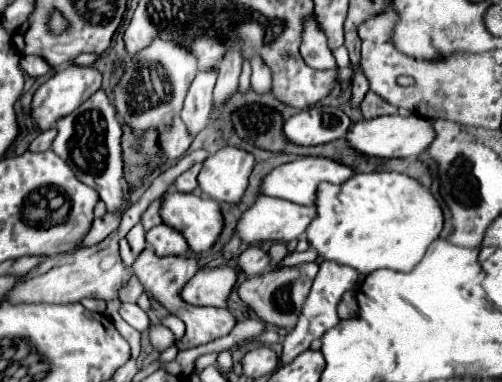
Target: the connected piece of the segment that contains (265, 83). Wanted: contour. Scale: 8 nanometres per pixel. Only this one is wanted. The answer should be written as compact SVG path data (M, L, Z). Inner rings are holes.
M252 58L252 88L260 94L268 92L272 88L272 72L268 70L268 66L264 66L264 62L260 62L260 58Z

